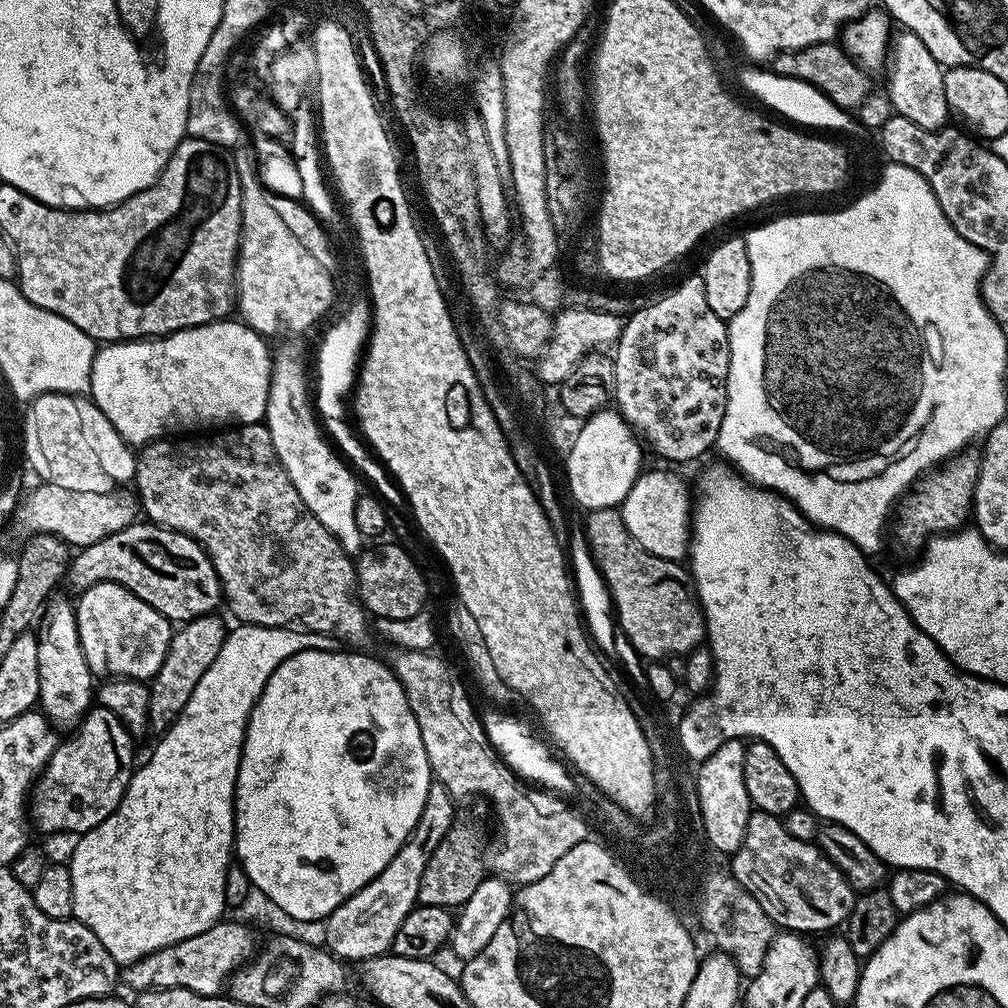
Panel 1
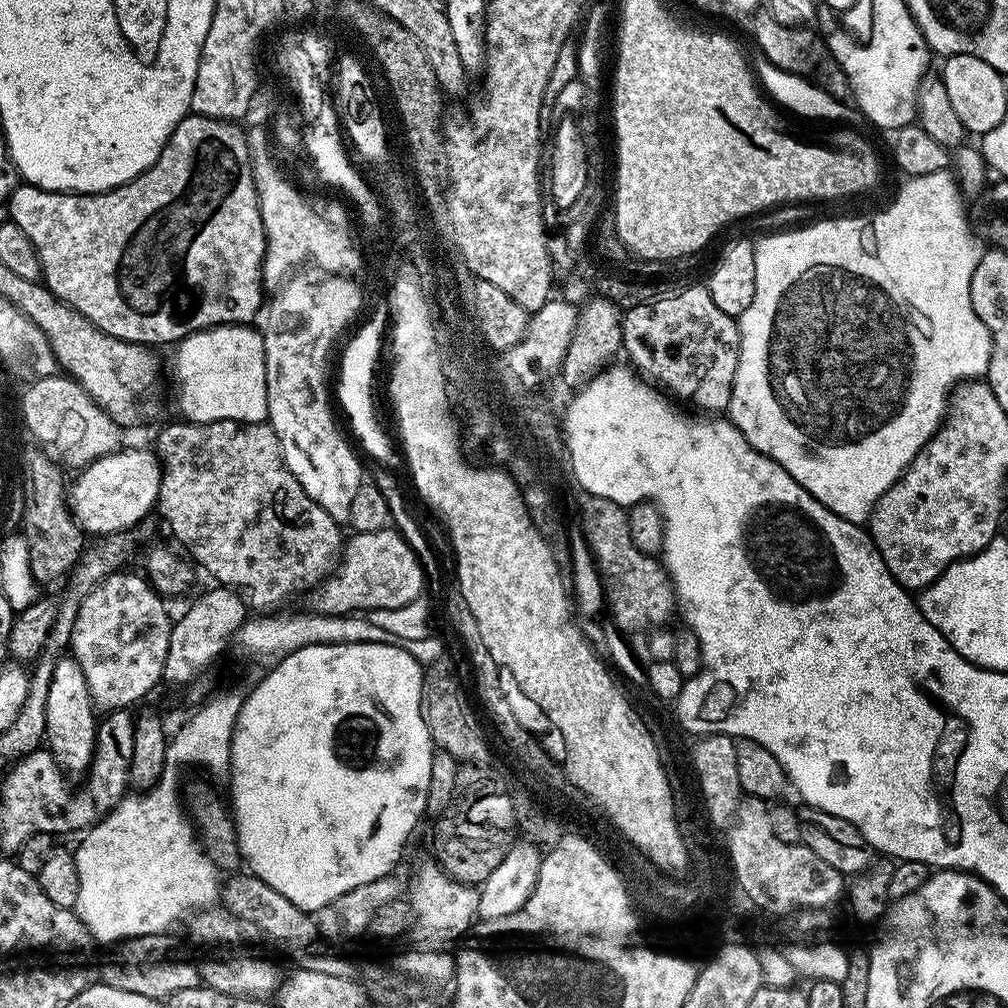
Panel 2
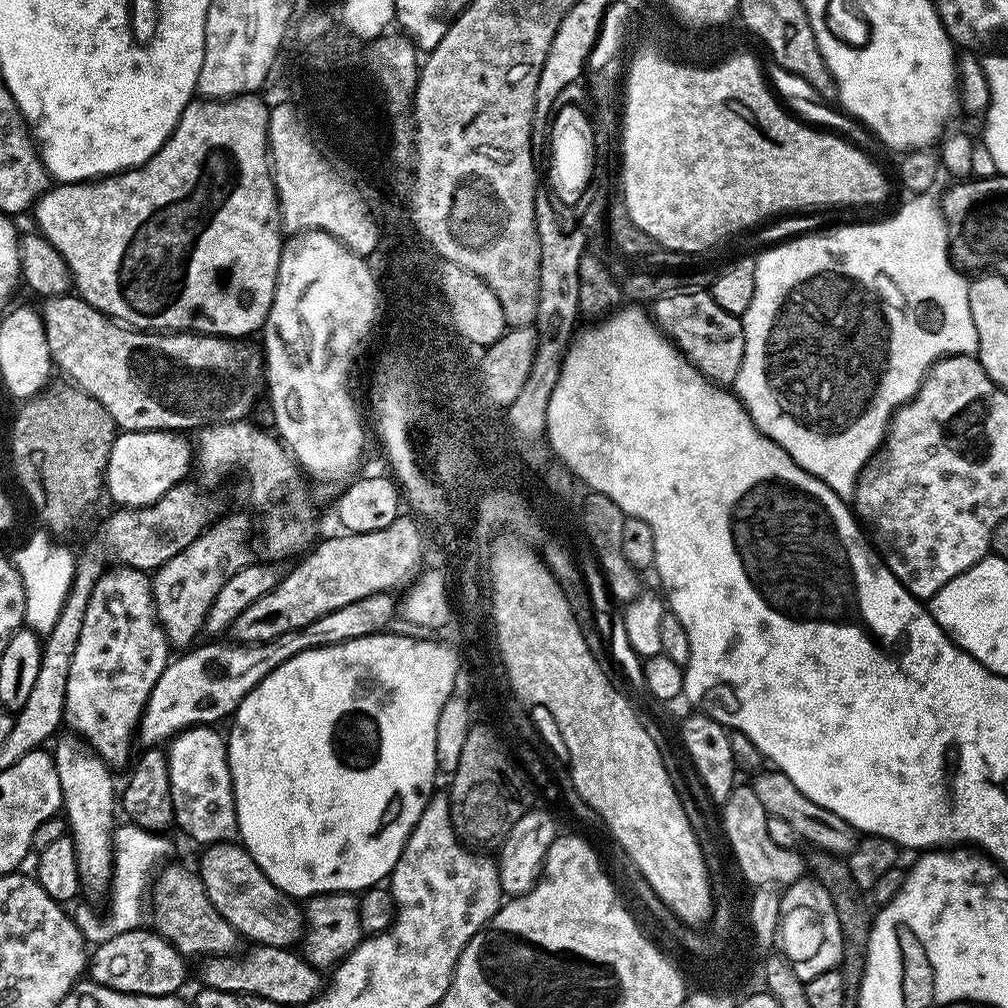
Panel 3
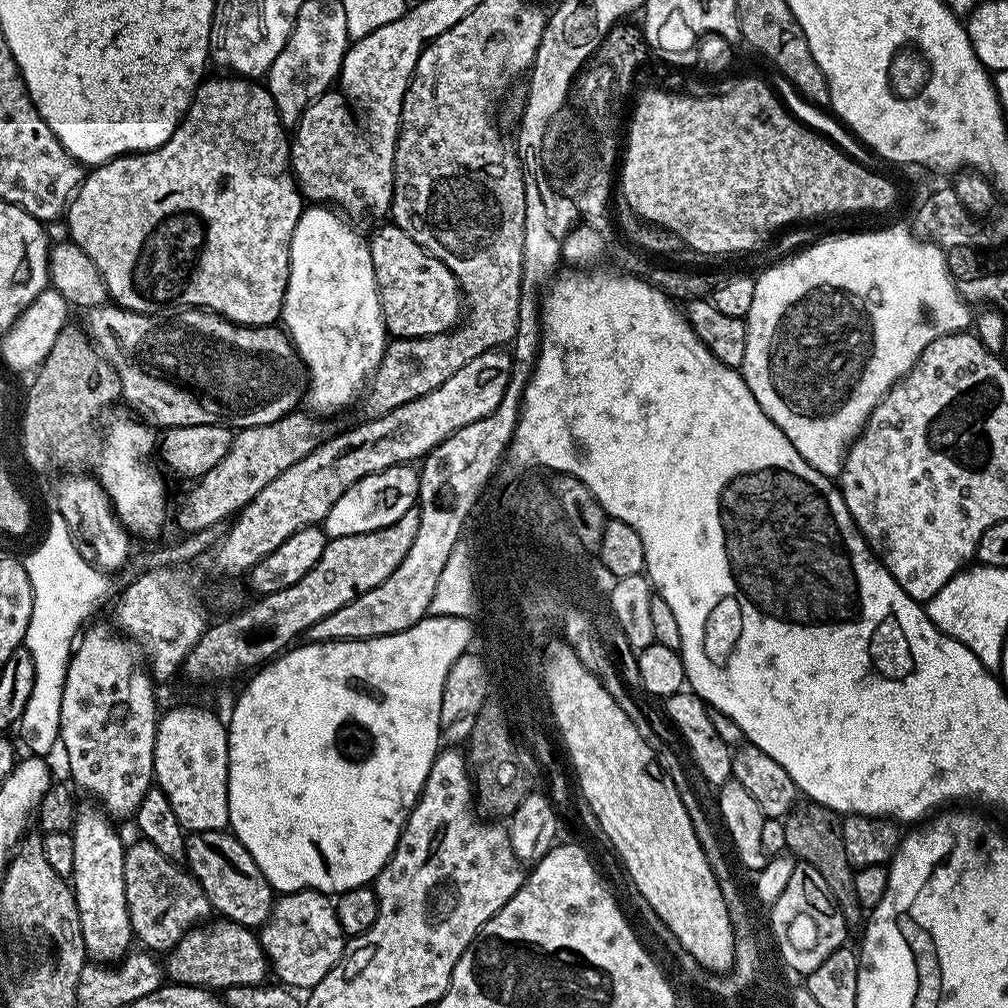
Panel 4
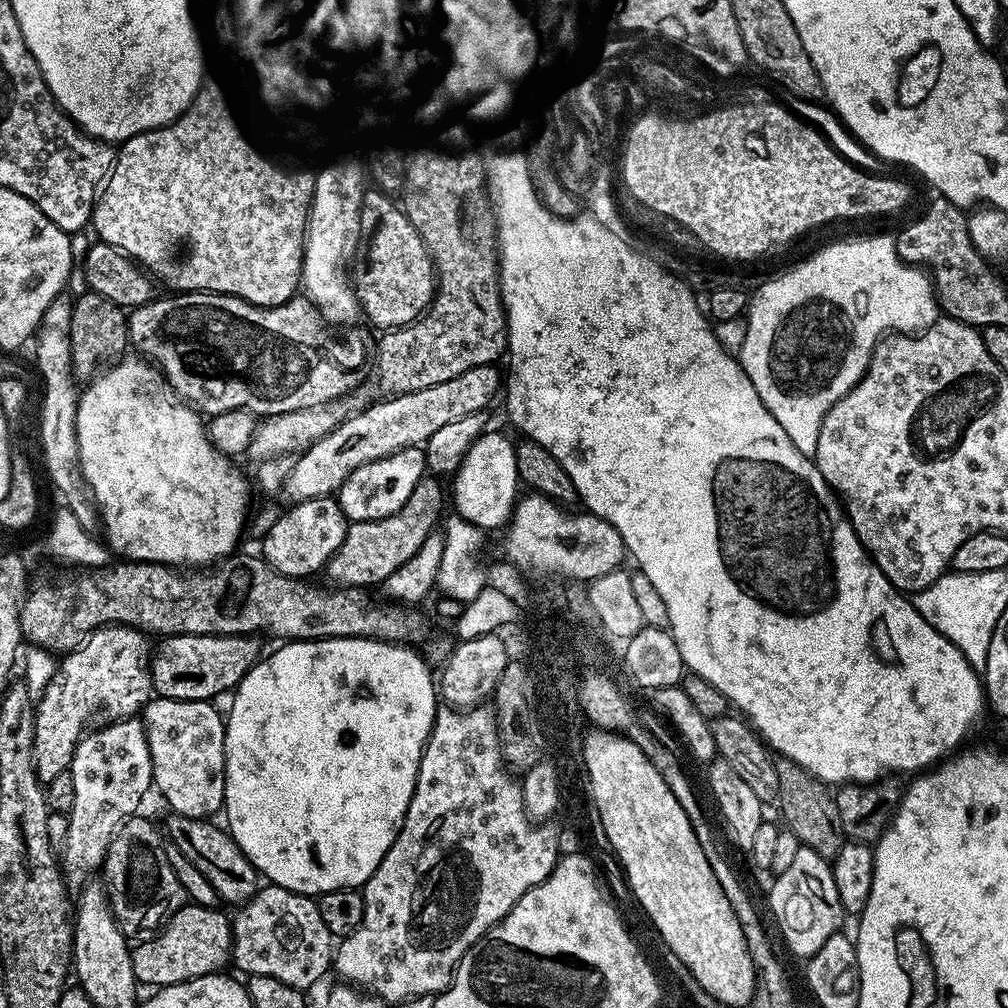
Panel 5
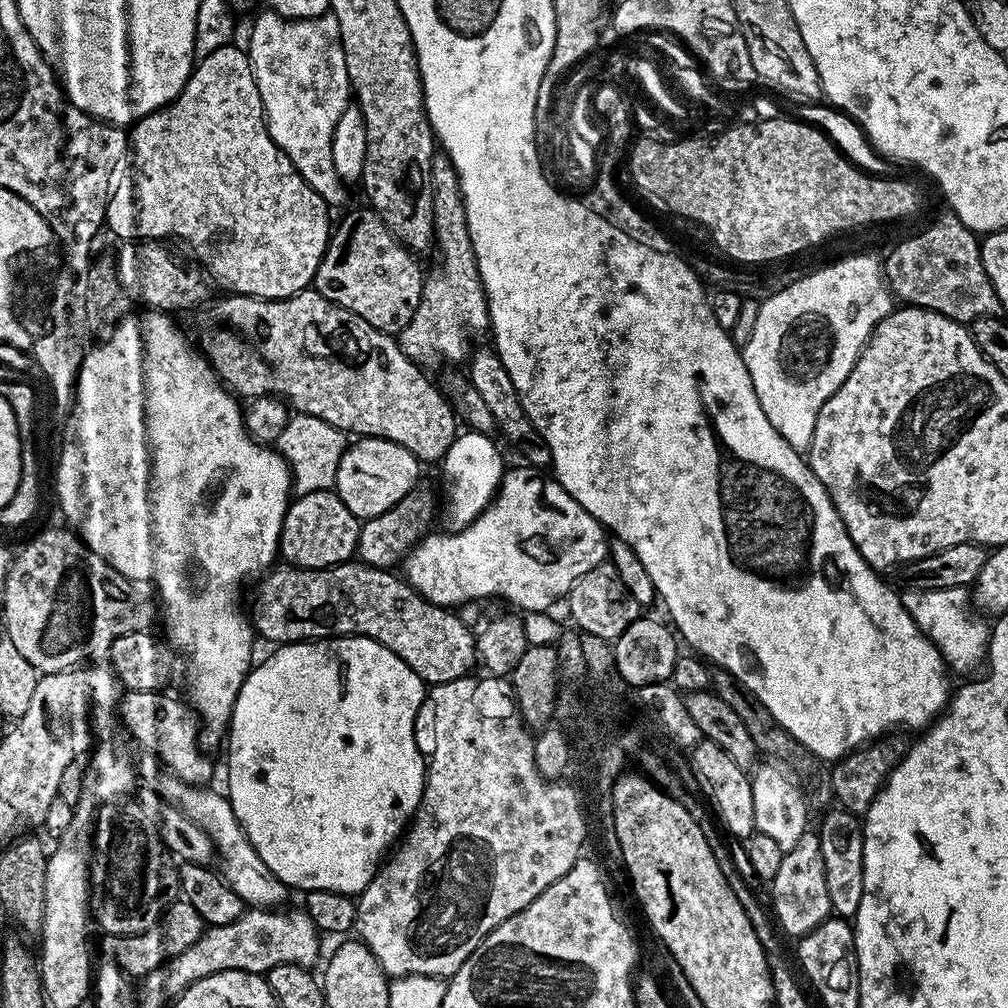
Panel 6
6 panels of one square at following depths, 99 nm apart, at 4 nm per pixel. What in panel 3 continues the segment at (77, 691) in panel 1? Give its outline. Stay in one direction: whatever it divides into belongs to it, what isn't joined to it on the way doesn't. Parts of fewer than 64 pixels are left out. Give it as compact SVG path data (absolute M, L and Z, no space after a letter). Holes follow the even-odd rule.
M79 735L63 736L55 741L54 759L58 786L62 786L64 799L62 812L76 851L77 872L85 889L100 892L104 888L105 891L112 878L112 837L118 824L118 784L112 781L113 769Z

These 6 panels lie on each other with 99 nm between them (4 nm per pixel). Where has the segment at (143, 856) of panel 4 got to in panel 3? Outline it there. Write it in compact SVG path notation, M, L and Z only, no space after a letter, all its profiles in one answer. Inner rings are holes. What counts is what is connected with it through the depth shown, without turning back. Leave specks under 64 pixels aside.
M169 863L155 873L150 885L150 924L163 940L169 940L185 958L226 956L237 951L238 935L214 910L214 902L206 894L199 875L180 864Z

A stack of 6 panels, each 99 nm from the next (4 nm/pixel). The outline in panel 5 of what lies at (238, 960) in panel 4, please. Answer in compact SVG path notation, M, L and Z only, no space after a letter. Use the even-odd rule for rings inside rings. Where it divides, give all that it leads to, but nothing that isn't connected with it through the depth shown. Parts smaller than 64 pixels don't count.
M185 902L174 918L154 938L139 941L132 948L132 965L141 985L163 986L202 978L211 972L223 973L232 960L232 920L219 907L207 908Z

